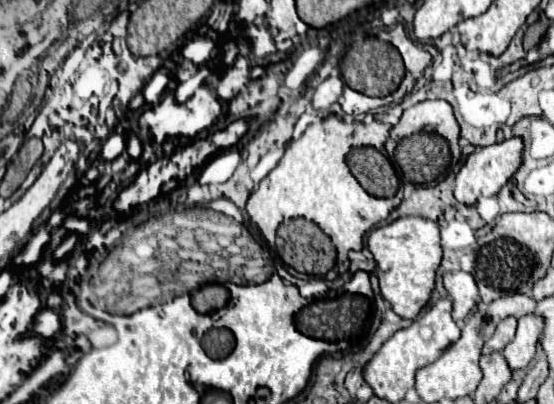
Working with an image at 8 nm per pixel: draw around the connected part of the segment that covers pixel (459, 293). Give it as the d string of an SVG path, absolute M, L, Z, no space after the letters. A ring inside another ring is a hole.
M465 271L445 273L443 283L449 291L449 297L453 299L453 319L463 321L479 301L479 291L473 275Z

